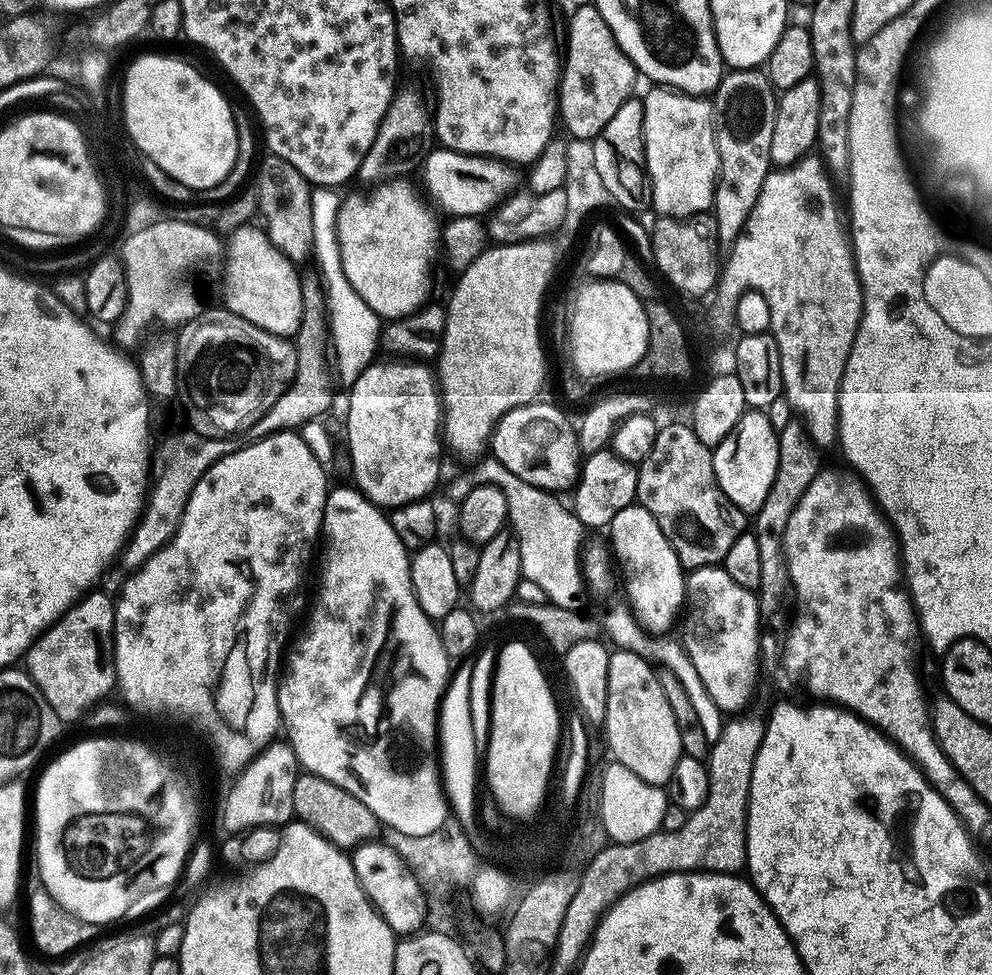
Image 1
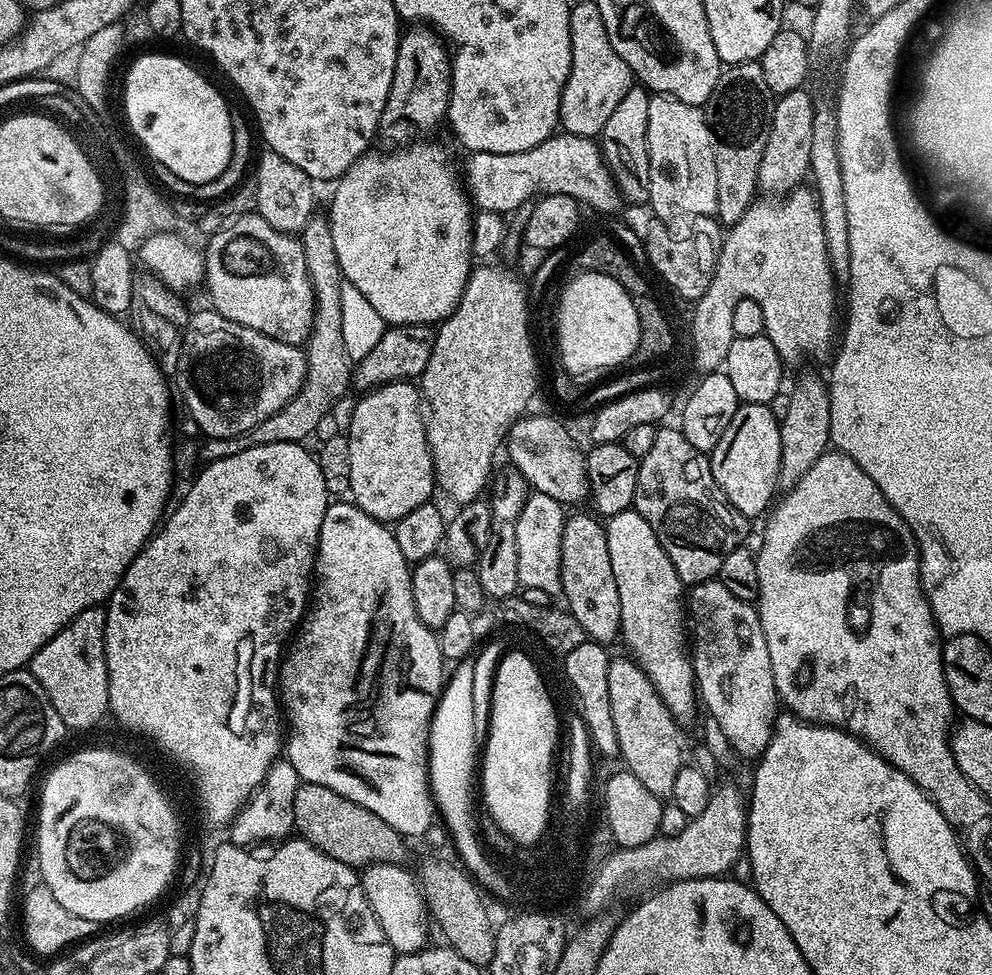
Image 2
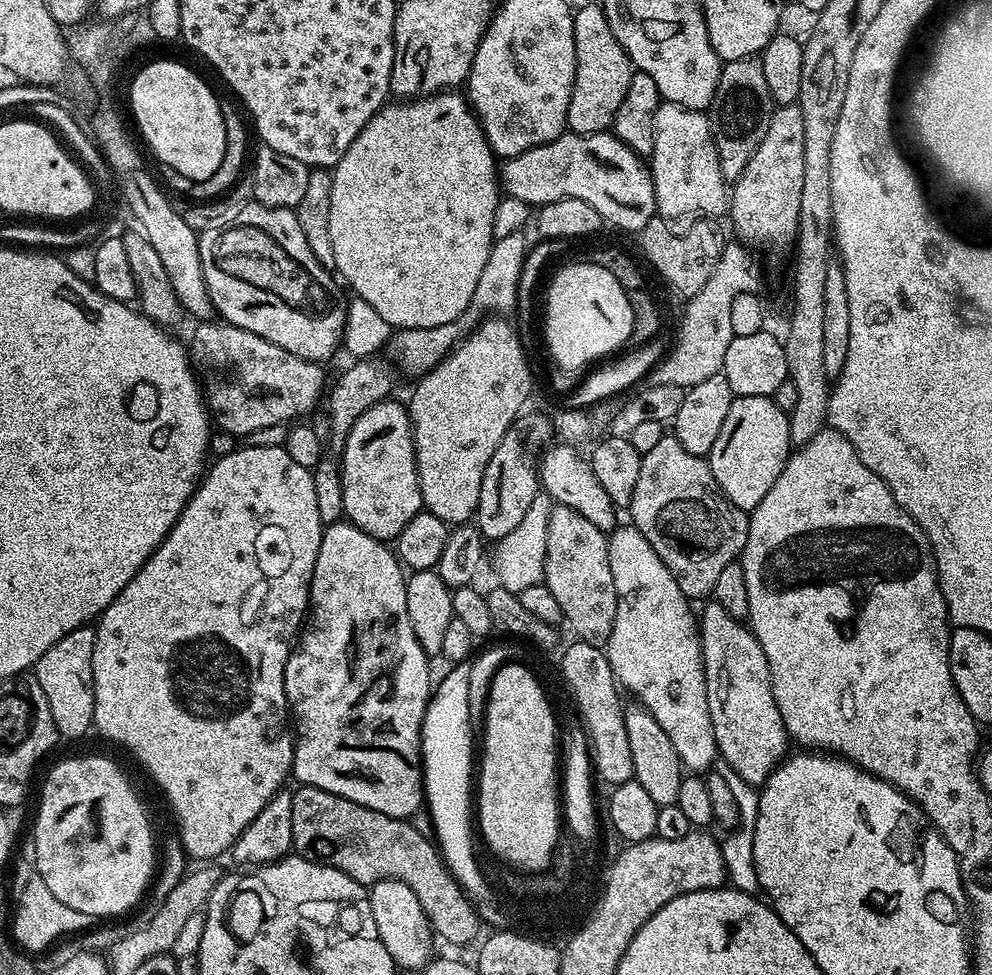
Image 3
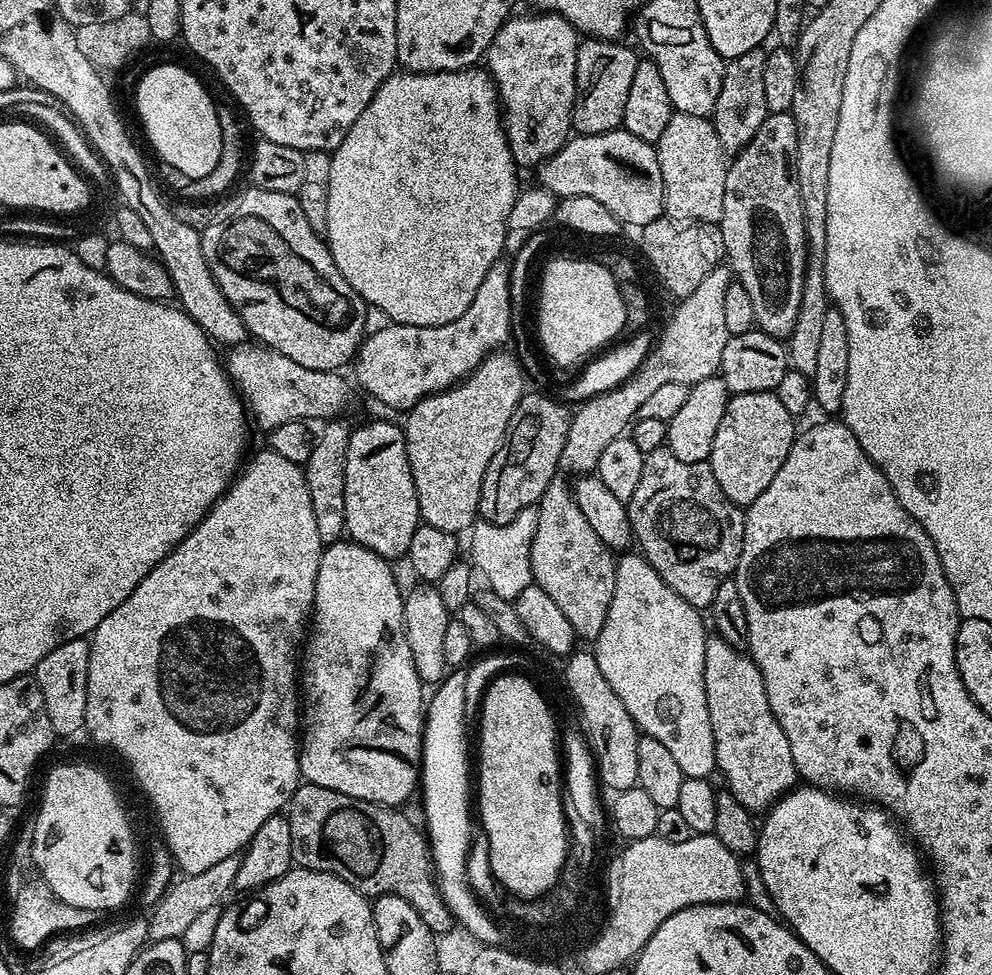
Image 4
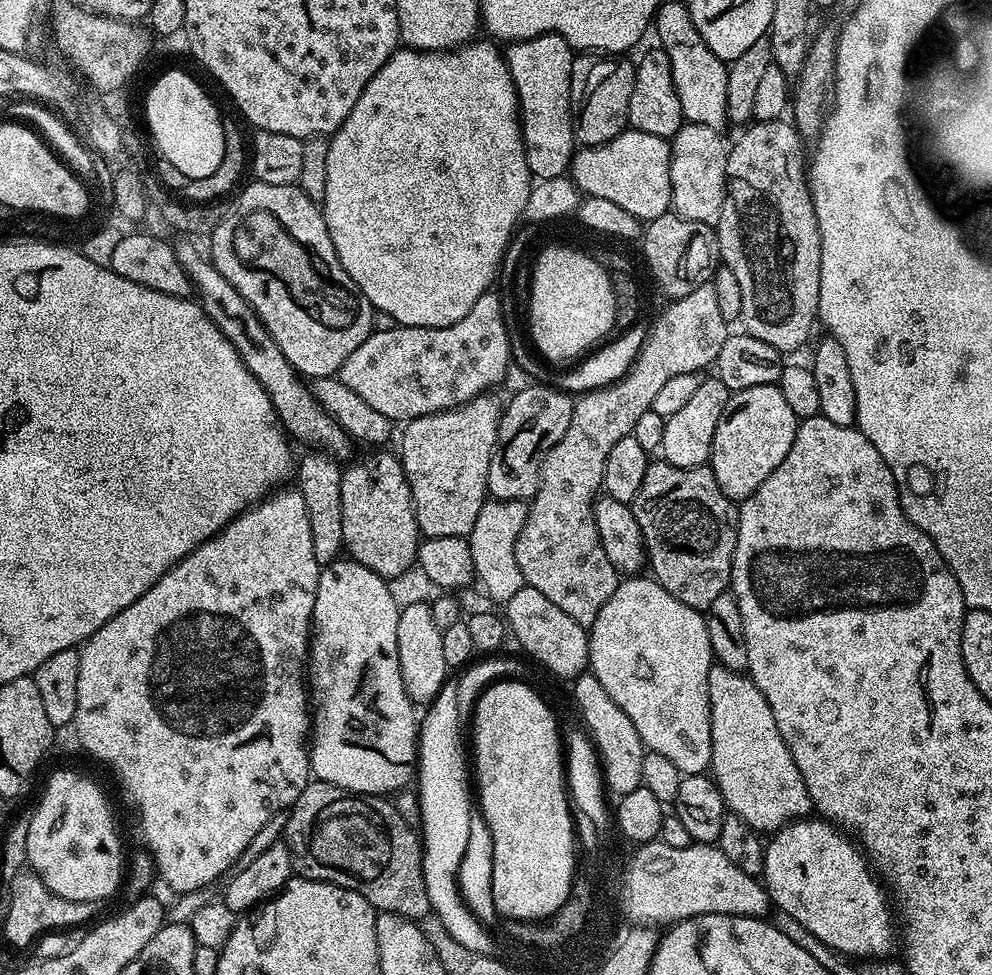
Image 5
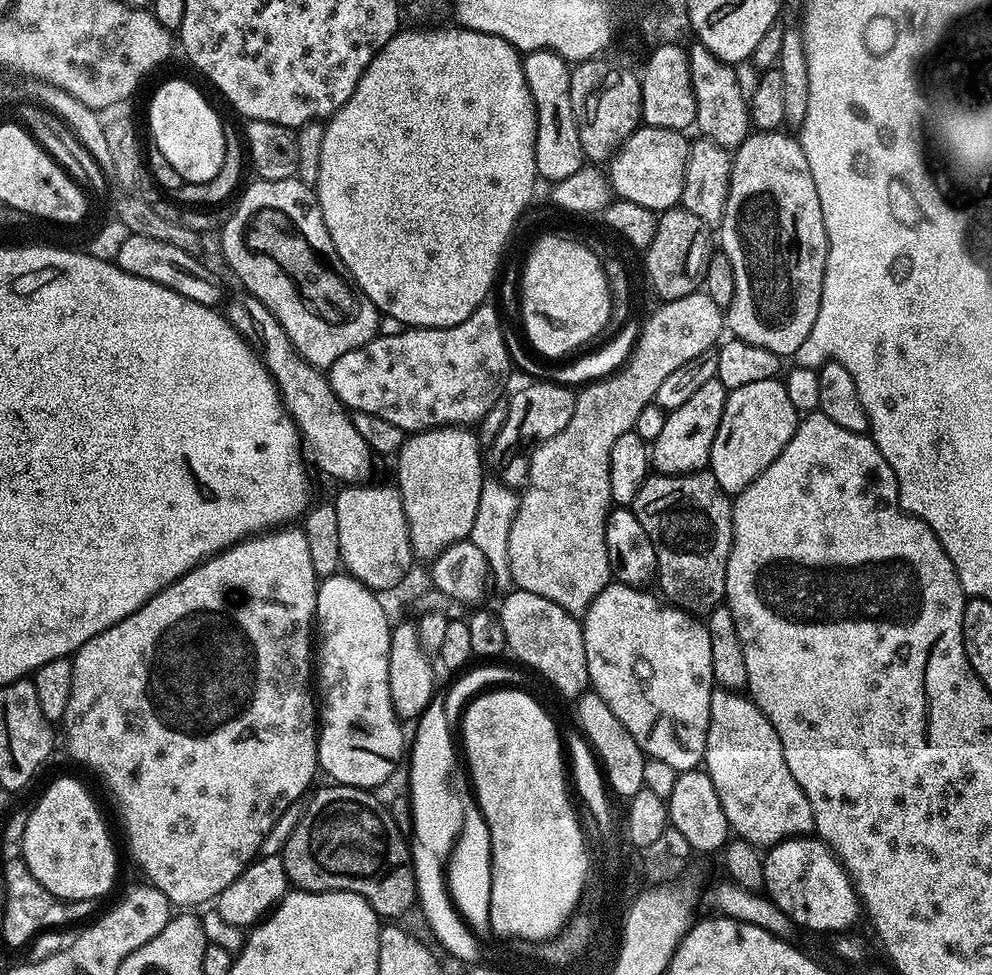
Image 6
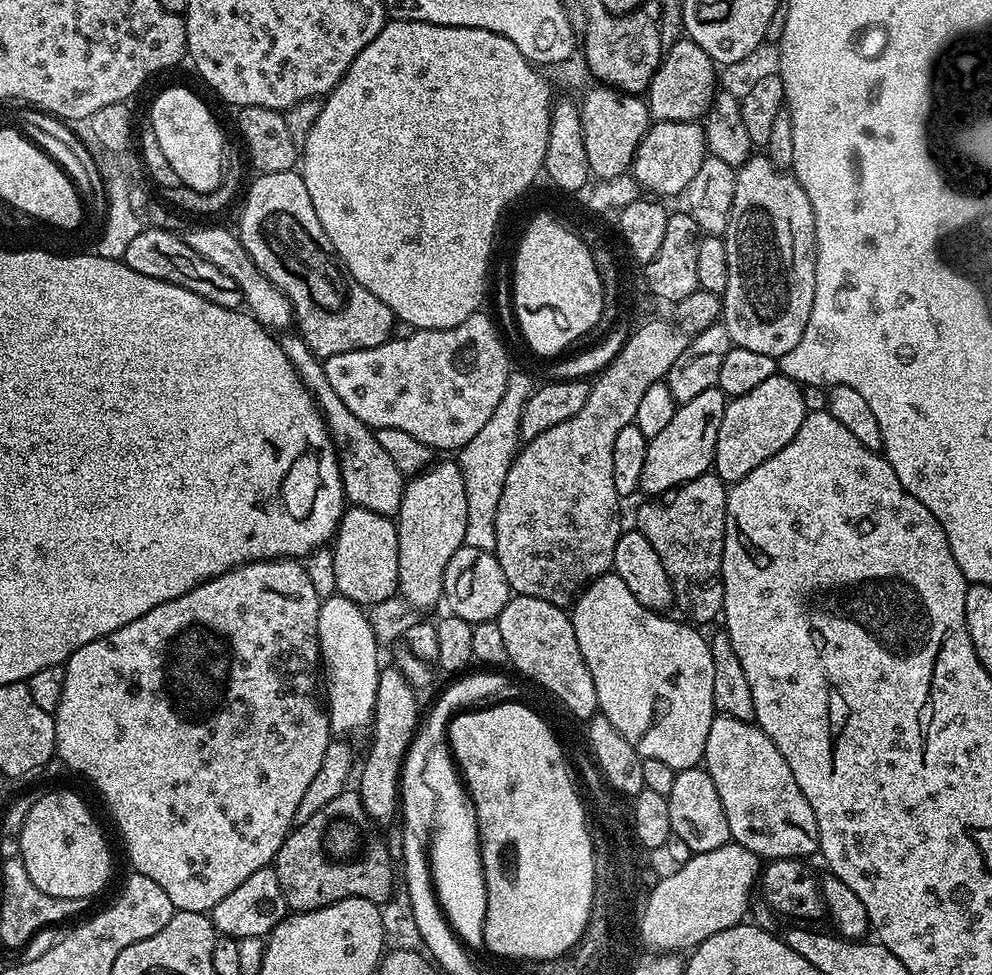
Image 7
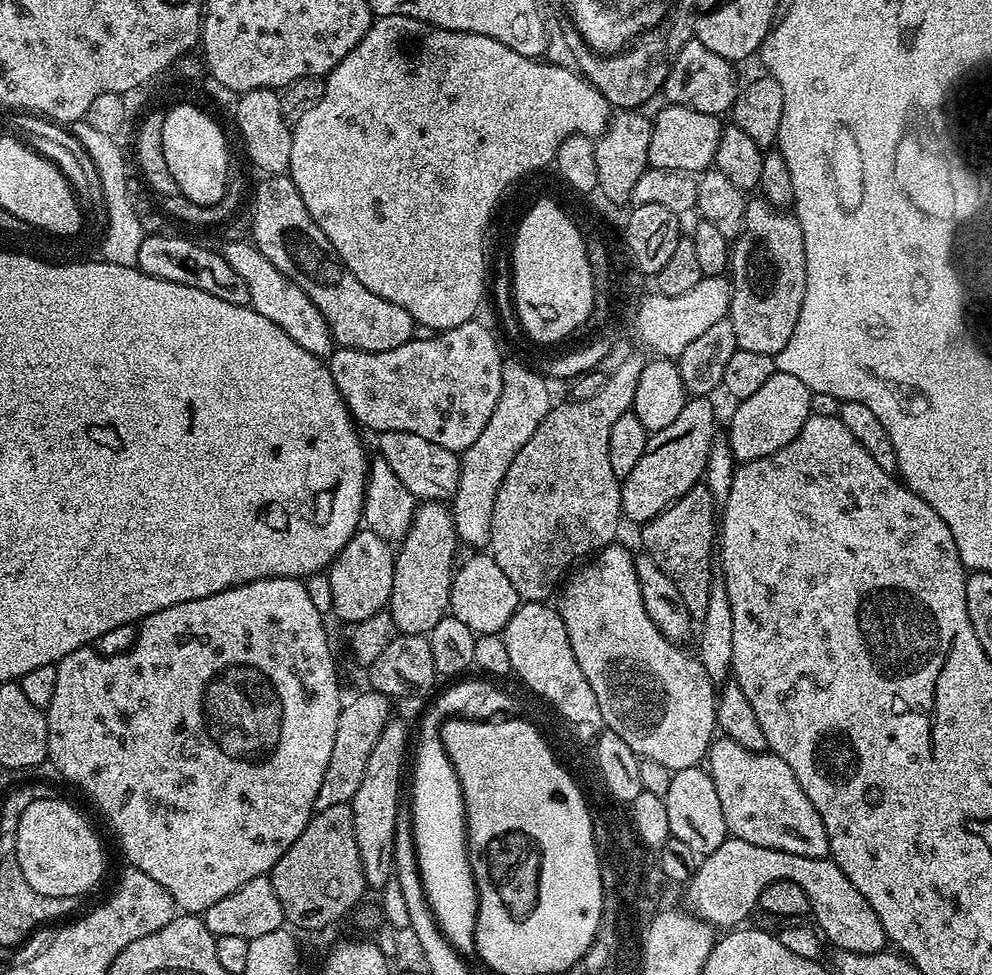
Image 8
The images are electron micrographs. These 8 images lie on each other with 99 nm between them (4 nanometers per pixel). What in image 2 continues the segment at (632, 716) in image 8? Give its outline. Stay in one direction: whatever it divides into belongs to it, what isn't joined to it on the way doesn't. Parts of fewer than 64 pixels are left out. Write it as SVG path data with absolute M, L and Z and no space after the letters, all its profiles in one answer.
M635 510L619 512L607 517L606 546L610 550L610 566L614 570L614 582L618 582L618 602L622 606L620 636L628 643L631 659L639 664L658 690L662 702L677 722L692 720L698 712L698 685L692 673L692 661L686 651L686 588L681 584L666 550L658 542L650 522Z

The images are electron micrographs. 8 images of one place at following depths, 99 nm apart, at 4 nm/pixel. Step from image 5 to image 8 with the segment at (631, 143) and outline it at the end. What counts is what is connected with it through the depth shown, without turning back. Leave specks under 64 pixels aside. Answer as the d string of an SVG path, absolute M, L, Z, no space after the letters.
M665 103L663 107L664 109L652 120L650 150L648 151L649 165L667 172L689 174L700 174L711 169L718 150L722 127L721 117L702 114L702 110L694 110L677 104Z

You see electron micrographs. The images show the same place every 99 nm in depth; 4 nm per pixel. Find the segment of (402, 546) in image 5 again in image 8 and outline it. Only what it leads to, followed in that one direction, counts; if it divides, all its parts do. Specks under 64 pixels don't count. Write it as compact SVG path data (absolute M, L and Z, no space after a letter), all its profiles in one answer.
M357 530L326 572L334 597L331 615L345 620L345 625L351 626L362 622L362 618L370 618L371 615L385 611L390 590L394 586L395 561L394 548L389 541L373 532Z

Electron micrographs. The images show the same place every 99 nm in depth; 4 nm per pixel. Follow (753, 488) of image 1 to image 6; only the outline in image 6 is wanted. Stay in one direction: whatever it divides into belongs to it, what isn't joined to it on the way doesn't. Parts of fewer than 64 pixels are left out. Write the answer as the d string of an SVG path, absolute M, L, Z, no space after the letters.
M783 379L766 382L750 382L729 391L726 410L722 410L722 422L718 422L718 434L714 434L714 446L710 450L708 468L722 490L735 494L746 490L778 454L794 438L798 413L786 395Z

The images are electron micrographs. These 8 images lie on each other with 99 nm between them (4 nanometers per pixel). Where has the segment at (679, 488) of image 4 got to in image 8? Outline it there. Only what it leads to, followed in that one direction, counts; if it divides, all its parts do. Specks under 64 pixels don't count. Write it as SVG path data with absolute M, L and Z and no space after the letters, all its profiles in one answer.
M703 486L691 488L682 498L678 498L662 514L648 521L639 529L643 551L660 569L666 578L678 586L690 610L693 621L700 621L706 614L710 602L710 586L714 575L714 541L718 536L718 505L710 490Z

